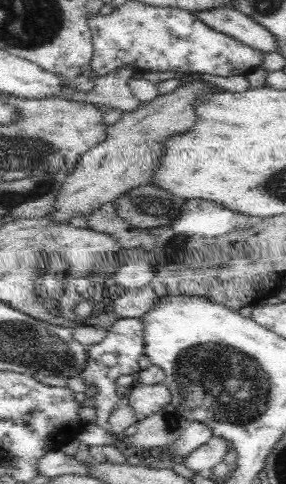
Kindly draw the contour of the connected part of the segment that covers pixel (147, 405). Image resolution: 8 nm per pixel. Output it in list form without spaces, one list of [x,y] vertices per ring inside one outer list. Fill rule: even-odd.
[[[136,382],[127,390],[136,422],[157,412],[162,406],[171,402],[171,393],[164,384],[141,384]]]

